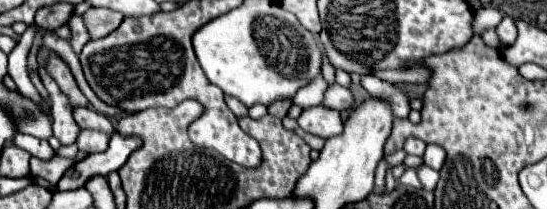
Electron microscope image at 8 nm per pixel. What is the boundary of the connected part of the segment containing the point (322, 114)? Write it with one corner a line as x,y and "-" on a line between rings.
316,105
316,107
308,107
300,113
298,117
298,125
312,133
312,135
318,135
322,139
330,139
330,137
336,137
344,131
344,121
342,121
342,115
330,107
324,107
324,105

